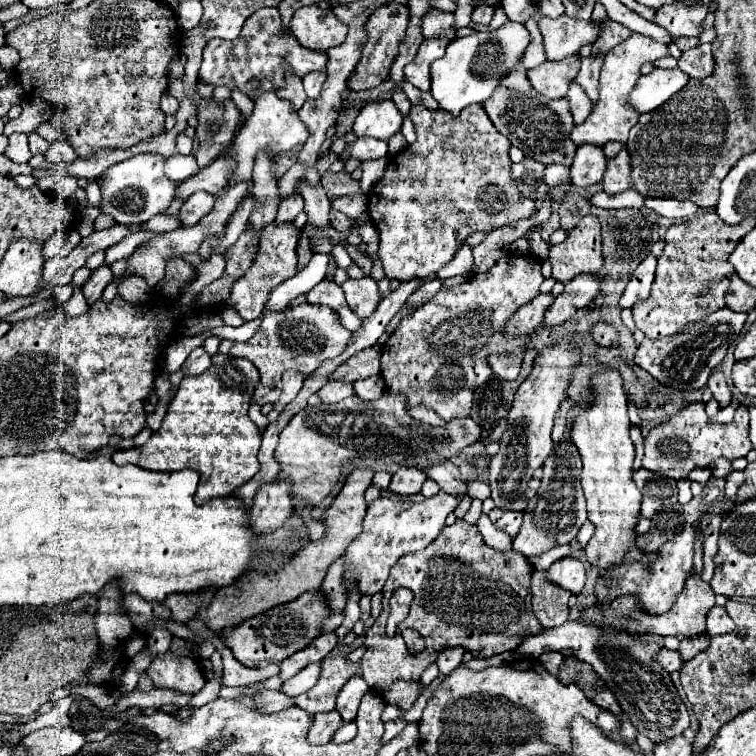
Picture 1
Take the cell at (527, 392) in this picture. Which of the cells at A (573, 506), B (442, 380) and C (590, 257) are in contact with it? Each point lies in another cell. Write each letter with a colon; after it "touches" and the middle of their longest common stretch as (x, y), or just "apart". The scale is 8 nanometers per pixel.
A: touches (549, 455)
B: apart
C: apart

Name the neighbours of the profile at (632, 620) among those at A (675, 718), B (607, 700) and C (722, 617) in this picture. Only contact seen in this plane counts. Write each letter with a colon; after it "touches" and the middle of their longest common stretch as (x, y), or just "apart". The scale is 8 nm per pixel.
A: touches (610, 627)
B: apart
C: touches (706, 618)

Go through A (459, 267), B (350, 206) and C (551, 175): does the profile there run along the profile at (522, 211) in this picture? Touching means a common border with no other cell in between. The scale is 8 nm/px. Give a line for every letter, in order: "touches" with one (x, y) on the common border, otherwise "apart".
A: touches (449, 261)
B: touches (366, 201)
C: apart

